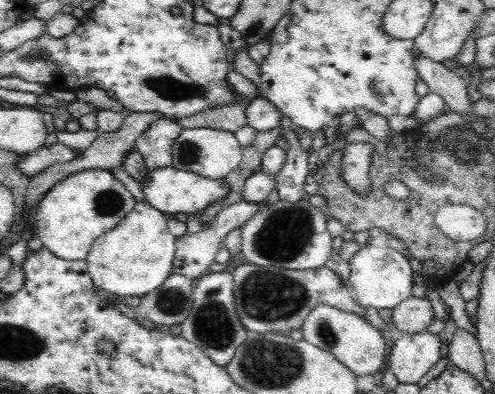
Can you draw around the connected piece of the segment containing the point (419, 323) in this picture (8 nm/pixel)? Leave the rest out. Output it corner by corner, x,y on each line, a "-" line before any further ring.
412,295
392,309
391,330
395,335
419,333
433,323
435,313
428,297

